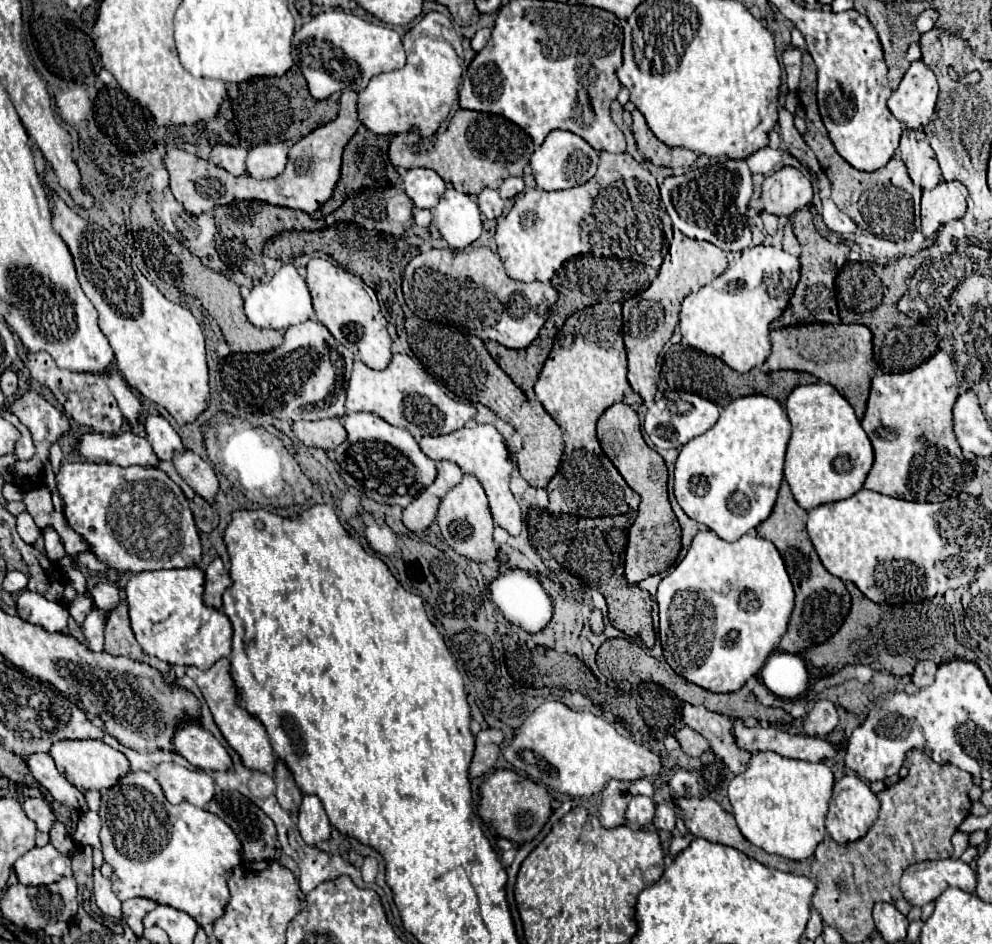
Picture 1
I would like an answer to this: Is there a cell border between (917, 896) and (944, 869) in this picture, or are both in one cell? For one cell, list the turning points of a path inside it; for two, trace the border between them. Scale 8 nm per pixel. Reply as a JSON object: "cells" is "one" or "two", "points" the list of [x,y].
{"cells":"one","points":[[934,887]]}

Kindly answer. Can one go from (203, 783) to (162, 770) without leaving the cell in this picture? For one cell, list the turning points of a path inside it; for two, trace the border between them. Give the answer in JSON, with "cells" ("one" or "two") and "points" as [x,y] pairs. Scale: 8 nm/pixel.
{"cells":"one","points":[[184,776]]}

